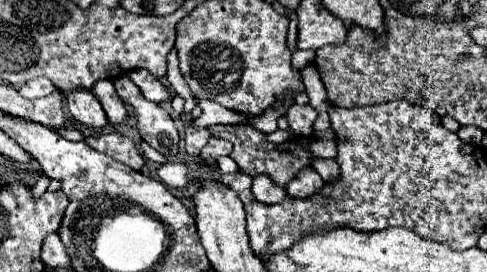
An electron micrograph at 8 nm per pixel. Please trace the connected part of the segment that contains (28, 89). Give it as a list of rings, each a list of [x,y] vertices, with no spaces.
[[[33,79],[19,89],[19,95],[23,95],[25,99],[35,99],[35,97],[45,97],[53,91],[55,91],[55,87],[51,85],[49,79]]]

